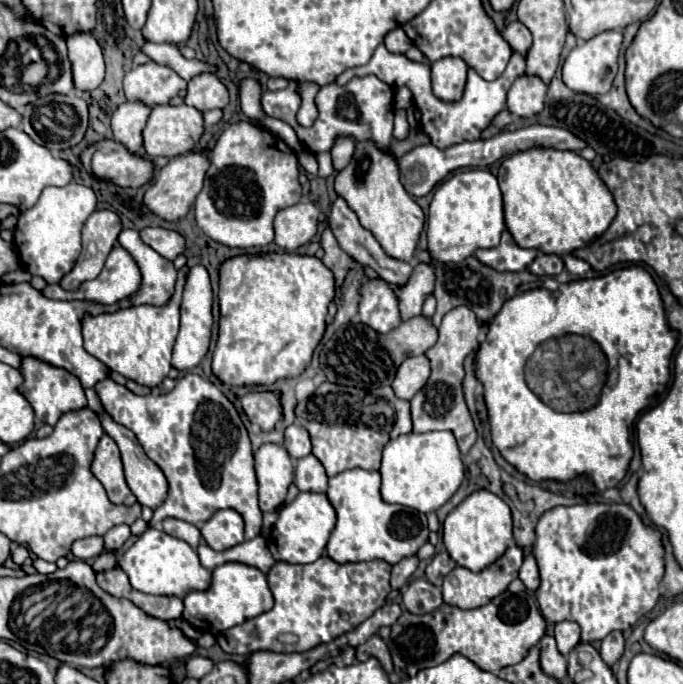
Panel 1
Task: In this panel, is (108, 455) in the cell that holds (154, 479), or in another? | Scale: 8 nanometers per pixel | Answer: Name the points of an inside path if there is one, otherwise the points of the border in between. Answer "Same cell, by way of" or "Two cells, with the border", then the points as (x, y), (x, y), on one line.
Two cells, with the border (105, 433), (118, 445), (125, 479), (130, 490), (136, 496), (137, 503)

